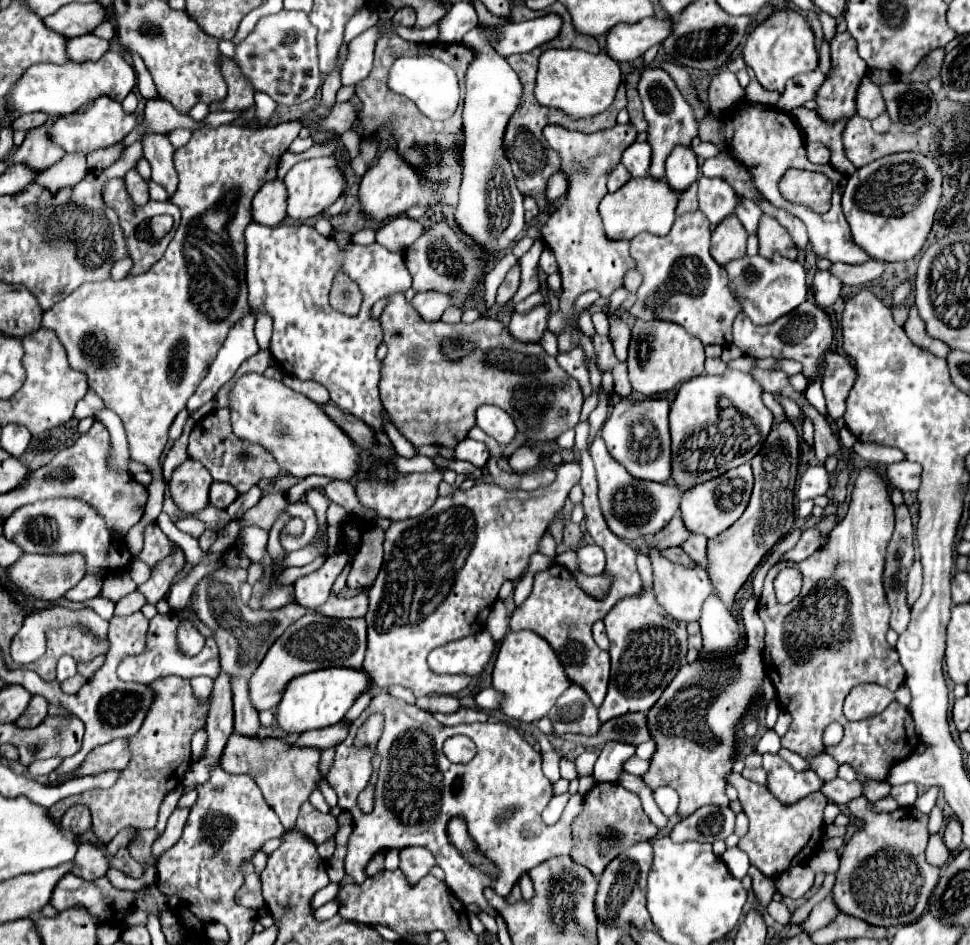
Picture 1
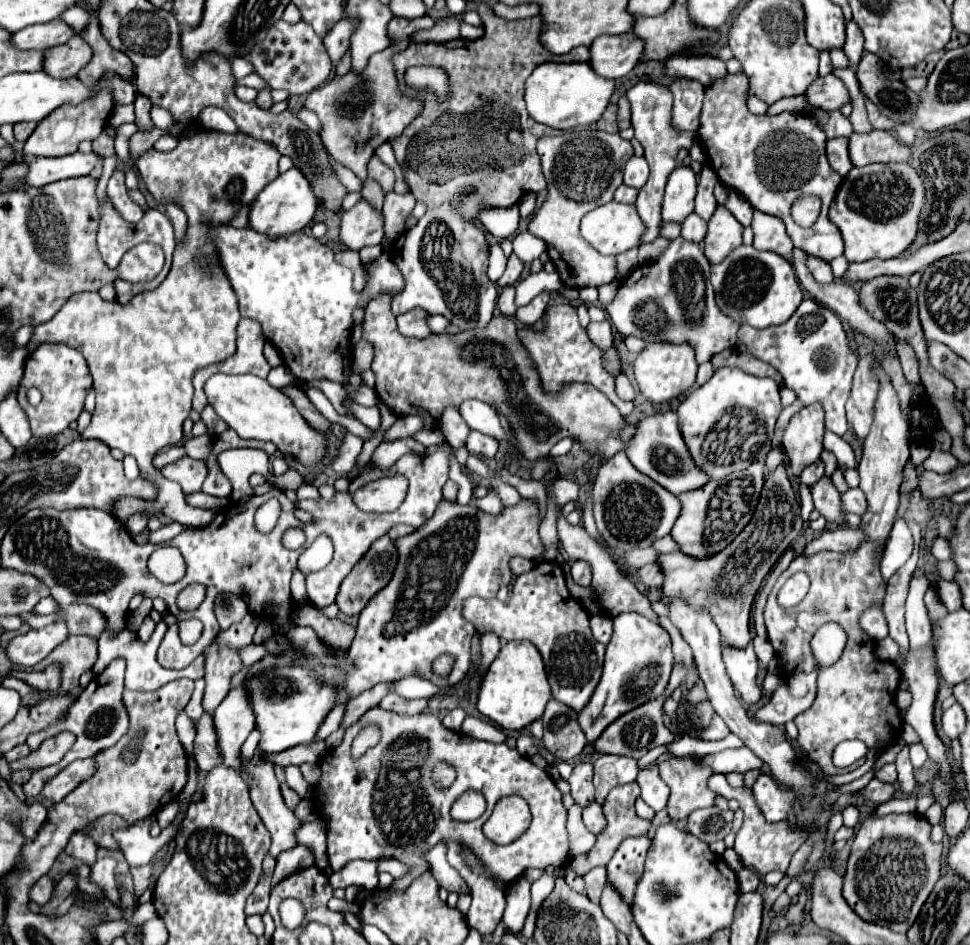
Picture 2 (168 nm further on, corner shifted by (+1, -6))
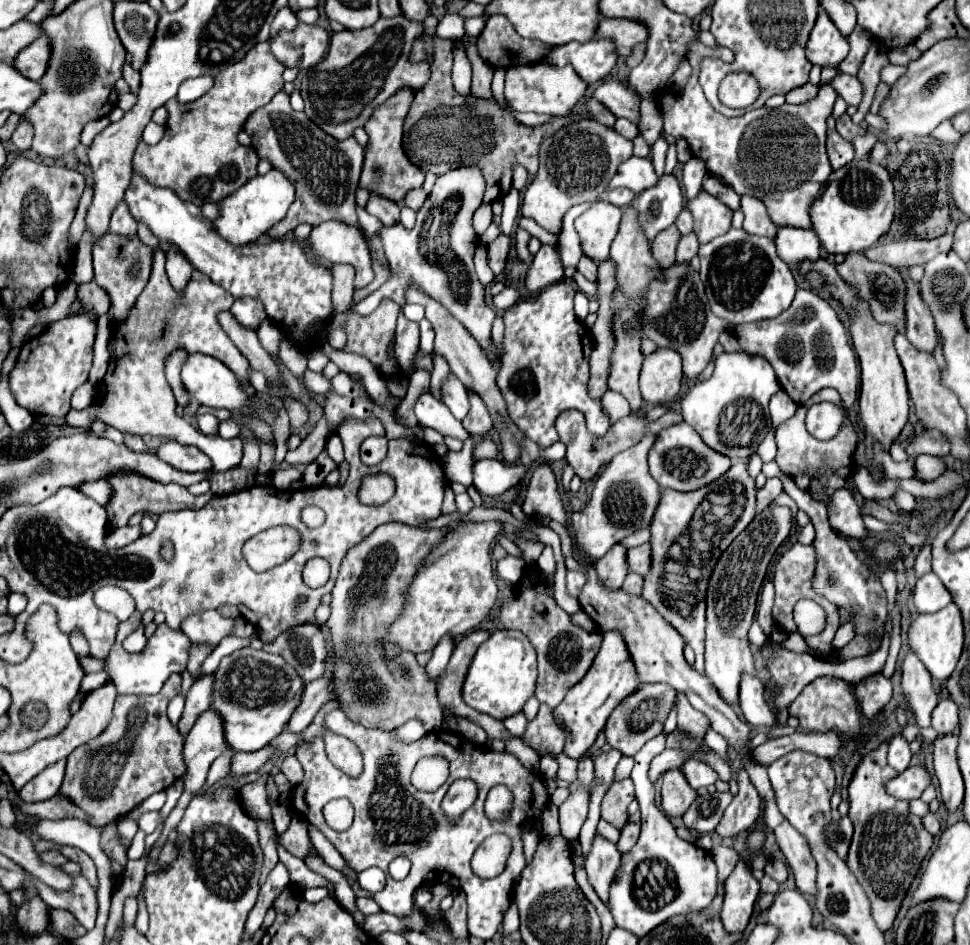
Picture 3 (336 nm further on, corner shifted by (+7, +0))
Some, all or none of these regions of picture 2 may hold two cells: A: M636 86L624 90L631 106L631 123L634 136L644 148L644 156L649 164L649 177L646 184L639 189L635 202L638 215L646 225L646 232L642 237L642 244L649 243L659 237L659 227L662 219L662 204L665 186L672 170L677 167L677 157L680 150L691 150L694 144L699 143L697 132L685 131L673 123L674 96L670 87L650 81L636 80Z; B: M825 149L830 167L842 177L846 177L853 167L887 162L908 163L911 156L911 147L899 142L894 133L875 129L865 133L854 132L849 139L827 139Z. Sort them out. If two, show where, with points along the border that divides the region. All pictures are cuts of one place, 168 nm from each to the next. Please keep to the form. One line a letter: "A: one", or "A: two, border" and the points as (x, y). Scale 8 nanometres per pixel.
A: one
B: two, border (849, 139), (846, 145), (848, 156), (853, 166)

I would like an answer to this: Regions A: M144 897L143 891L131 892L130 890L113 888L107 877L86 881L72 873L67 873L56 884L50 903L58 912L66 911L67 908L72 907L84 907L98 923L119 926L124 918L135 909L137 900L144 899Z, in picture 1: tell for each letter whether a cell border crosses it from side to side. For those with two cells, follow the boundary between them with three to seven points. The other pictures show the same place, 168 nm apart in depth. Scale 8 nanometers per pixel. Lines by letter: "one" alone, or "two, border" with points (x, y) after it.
A: one

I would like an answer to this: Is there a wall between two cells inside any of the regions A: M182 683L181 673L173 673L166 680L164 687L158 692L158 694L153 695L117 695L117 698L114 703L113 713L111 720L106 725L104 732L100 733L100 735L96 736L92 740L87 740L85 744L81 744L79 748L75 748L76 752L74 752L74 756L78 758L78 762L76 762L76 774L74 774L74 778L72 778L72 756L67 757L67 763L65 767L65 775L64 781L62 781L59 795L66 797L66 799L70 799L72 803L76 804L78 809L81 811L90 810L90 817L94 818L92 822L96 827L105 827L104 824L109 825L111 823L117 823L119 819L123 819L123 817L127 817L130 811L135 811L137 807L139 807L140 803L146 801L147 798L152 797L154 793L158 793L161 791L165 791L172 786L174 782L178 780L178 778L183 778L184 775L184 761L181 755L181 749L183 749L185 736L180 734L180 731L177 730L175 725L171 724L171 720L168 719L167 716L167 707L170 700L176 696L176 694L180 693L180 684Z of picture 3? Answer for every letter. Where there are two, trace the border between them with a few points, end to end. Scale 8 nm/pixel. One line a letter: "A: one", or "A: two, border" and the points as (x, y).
A: one

